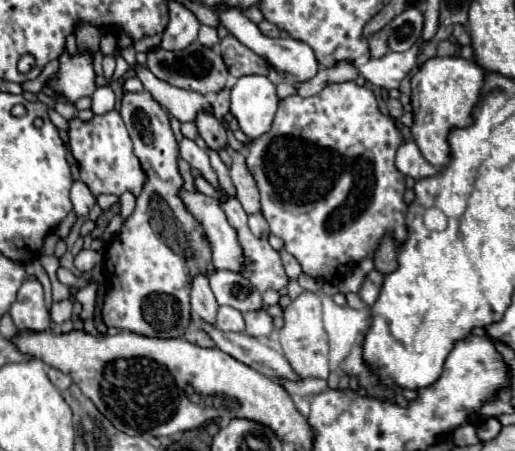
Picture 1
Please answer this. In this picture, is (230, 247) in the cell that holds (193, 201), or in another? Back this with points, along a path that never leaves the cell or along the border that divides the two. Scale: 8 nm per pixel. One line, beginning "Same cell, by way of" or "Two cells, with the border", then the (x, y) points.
Same cell, by way of (228, 233)

